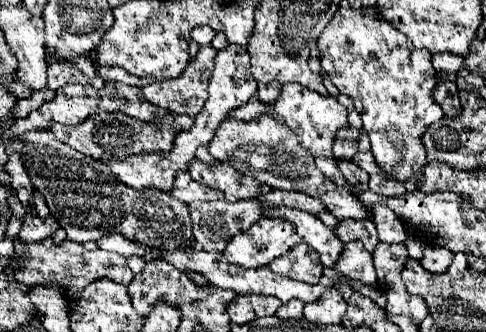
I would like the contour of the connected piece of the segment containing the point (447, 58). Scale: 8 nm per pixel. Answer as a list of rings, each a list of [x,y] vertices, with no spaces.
[[[439,53],[439,55],[431,57],[431,63],[433,63],[435,71],[457,73],[461,69],[461,65],[463,65],[463,57],[453,55],[453,53]]]

